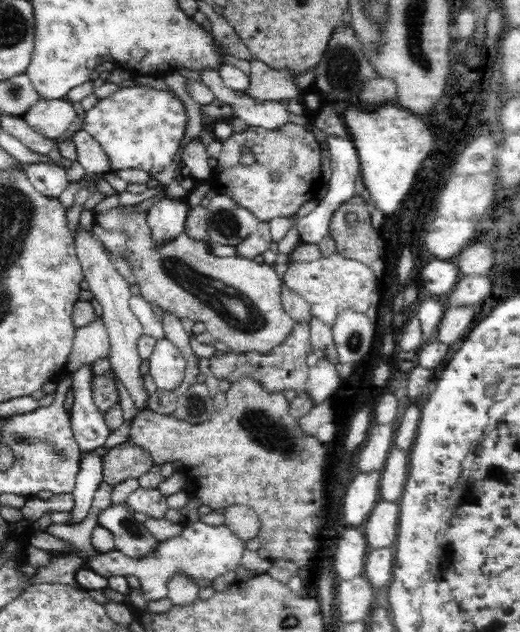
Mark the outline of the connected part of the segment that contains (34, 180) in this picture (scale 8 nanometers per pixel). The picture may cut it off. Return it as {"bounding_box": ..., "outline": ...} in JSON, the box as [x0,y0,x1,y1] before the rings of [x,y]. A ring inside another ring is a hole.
{"bounding_box":[25,163,70,198],"outline":[[[30,163],[25,171],[36,192],[44,198],[58,198],[70,185],[66,170],[54,163]]]}

